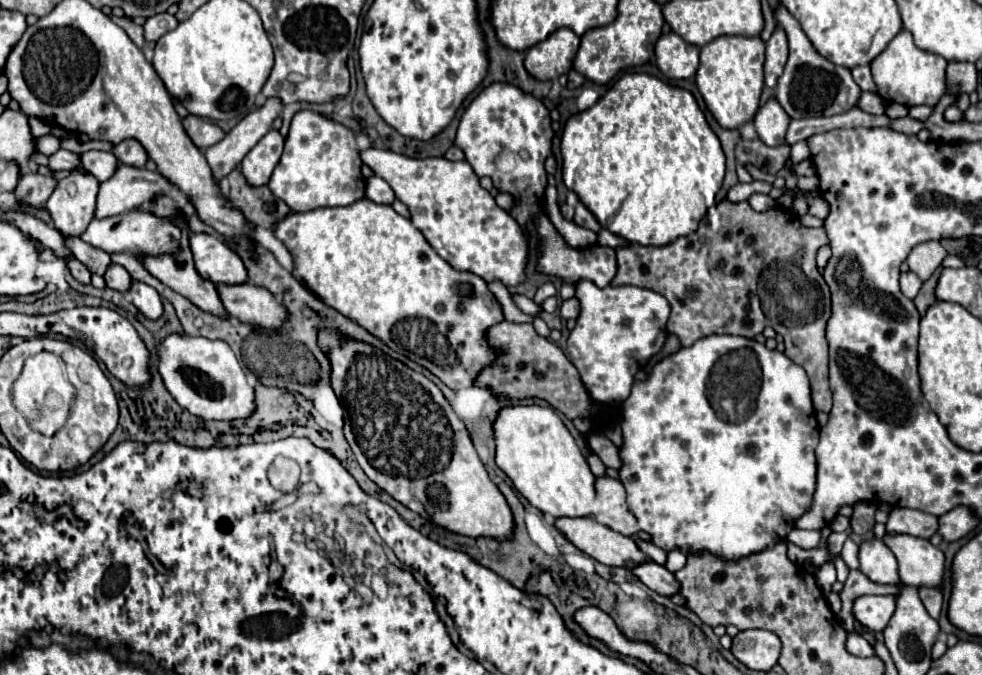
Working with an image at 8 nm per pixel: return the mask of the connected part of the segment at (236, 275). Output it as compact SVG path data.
M192 233L190 249L196 271L212 283L246 283L246 267L242 259L218 237L208 233Z

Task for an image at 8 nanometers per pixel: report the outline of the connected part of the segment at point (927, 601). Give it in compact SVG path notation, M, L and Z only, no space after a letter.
M920 587L918 591L920 591L920 599L922 599L926 611L930 613L930 617L938 619L940 611L942 611L942 603L944 603L942 593L938 589L928 589L928 587Z

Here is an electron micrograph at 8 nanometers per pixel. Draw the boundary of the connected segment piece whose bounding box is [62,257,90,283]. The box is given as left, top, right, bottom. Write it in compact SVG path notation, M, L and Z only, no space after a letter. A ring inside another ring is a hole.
M74 257L62 259L62 261L66 261L66 267L70 269L70 273L72 273L72 277L74 277L76 281L80 281L80 283L90 283L90 271L88 271L88 267L84 267L84 263L80 263L80 261L74 259Z

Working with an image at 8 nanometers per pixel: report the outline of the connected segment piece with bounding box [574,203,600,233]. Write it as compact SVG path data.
M578 203L576 205L576 215L574 215L574 223L576 225L580 225L580 227L586 227L586 229L590 229L590 231L600 231L600 223L596 221L596 217L582 205L582 203Z

